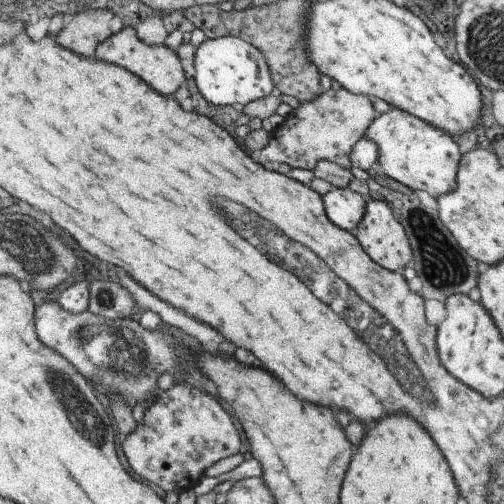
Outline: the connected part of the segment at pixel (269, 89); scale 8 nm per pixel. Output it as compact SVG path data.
M233 34L204 41L197 47L197 54L190 68L200 92L216 106L245 108L255 100L272 95L277 89L273 66L265 53L249 41Z

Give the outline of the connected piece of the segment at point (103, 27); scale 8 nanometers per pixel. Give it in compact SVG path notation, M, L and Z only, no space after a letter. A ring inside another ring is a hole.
M112 10L80 12L74 16L74 20L70 18L65 22L64 28L57 35L58 42L74 52L94 58L98 47L114 35L114 18L116 14Z

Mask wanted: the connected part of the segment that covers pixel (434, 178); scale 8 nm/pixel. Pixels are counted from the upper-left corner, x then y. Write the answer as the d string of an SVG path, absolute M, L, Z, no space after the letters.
M390 108L387 113L377 114L375 120L370 124L369 131L365 133L365 139L372 141L378 148L378 162L382 165L382 170L387 178L404 184L414 191L426 192L427 195L434 196L434 199L454 190L461 153L456 138L450 136L448 132L442 132L440 128L436 128L404 110Z

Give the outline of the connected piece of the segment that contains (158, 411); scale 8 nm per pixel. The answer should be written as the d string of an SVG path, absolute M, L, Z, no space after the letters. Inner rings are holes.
M178 383L171 389L160 392L156 402L146 410L143 422L130 436L127 436L123 446L136 473L154 482L168 493L181 493L190 488L196 488L206 477L206 472L222 458L240 454L242 444L244 444L244 438L234 416L220 404L220 400L200 390L198 386Z

